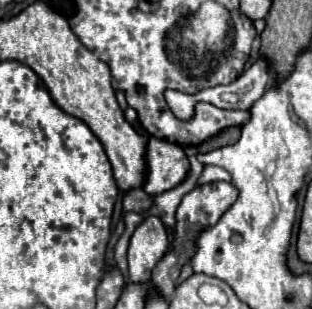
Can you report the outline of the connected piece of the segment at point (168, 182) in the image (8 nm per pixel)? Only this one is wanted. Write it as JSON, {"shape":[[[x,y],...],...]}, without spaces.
{"shape":[[[151,137],[147,145],[147,179],[143,189],[149,195],[161,195],[181,181],[187,179],[191,171],[189,159],[183,147],[167,143],[163,139]]]}

